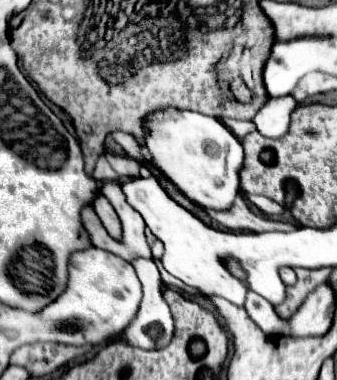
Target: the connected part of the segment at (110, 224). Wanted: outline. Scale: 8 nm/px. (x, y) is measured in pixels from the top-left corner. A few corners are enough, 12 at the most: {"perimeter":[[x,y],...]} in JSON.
{"perimeter":[[99,189],[93,209],[113,239],[121,239],[121,223]]}

